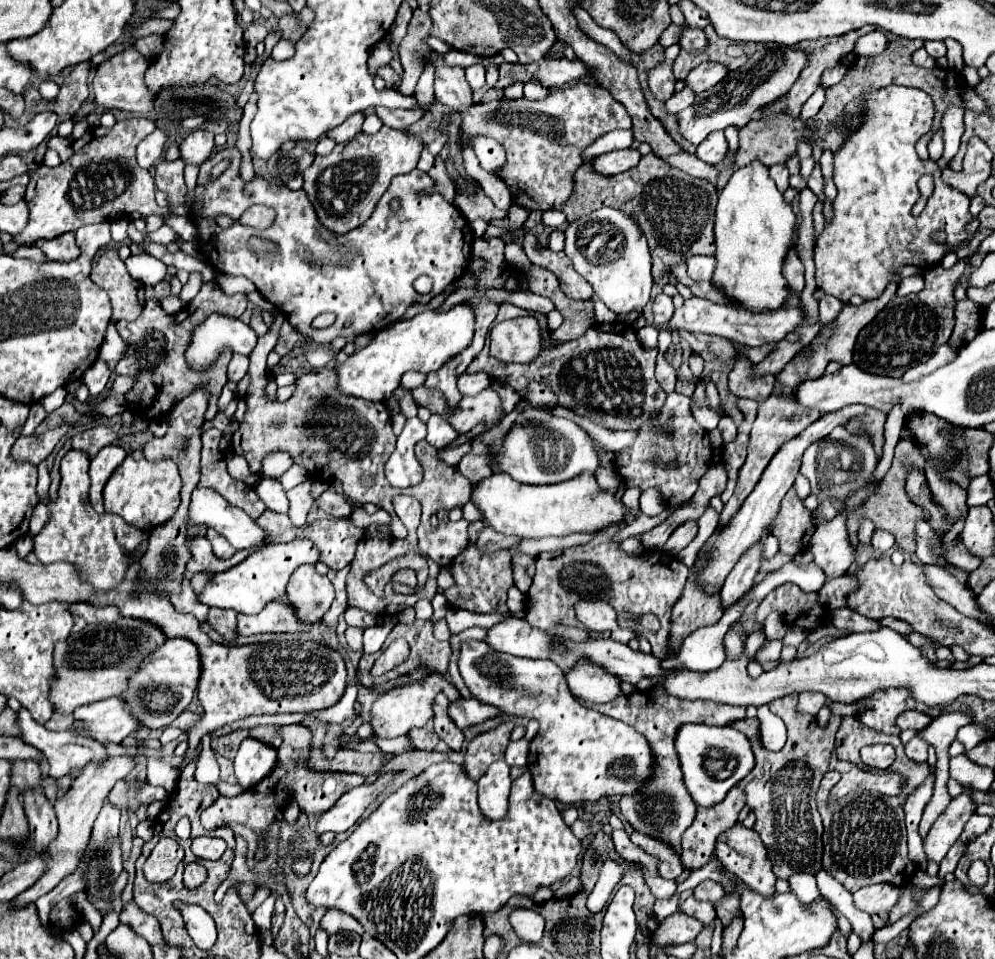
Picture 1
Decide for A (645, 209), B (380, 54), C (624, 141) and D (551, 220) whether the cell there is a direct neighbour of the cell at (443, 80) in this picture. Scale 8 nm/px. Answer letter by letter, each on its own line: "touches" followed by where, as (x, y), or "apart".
A: touches (573, 186)
B: apart
C: touches (612, 130)
D: touches (552, 208)

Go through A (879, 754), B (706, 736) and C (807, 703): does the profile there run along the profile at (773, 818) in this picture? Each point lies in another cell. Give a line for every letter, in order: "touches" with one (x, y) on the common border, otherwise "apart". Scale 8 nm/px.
A: touches (875, 770)
B: touches (749, 771)
C: touches (800, 710)

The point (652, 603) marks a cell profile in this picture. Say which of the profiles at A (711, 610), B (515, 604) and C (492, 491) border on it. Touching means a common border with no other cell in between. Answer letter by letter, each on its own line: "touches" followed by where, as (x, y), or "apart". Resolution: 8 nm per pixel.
A: touches (672, 610)
B: touches (524, 602)
C: touches (608, 525)

